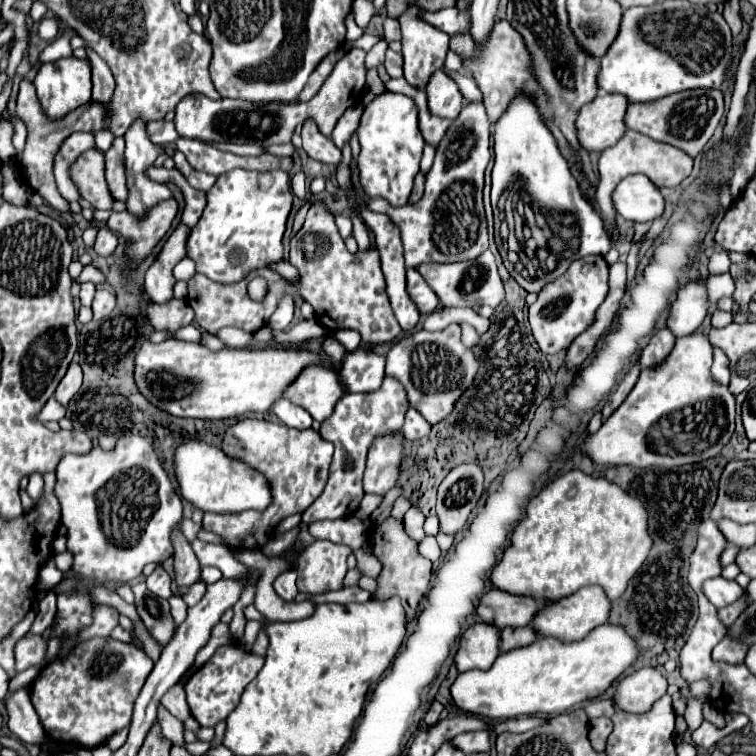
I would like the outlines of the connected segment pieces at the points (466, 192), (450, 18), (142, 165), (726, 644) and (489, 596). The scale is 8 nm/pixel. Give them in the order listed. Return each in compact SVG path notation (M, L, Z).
M469 101L447 129L437 145L435 161L427 173L423 197L405 207L391 207L383 199L369 199L367 207L391 217L399 227L405 247L405 267L417 267L425 261L455 263L477 259L487 247L487 219L483 209L483 175L491 159L489 137L491 121L483 103Z
M447 7L447 9L441 9L441 11L437 11L437 13L423 11L421 15L423 15L423 19L425 19L427 23L431 23L433 27L445 31L447 35L465 33L465 31L469 31L469 27L471 27L471 11L469 11L469 7L467 7L467 9Z
M137 121L125 133L125 173L127 173L127 211L135 217L143 217L159 201L171 199L171 191L147 177L147 169L153 167L161 149L153 145L145 133L145 121Z
M723 639L715 651L713 651L713 659L715 661L727 661L727 663L741 663L745 659L747 653L747 645L737 641L737 639Z
M499 589L487 591L475 609L477 619L485 621L497 629L503 627L525 627L531 623L533 615L543 607L545 603L525 597L515 597Z

